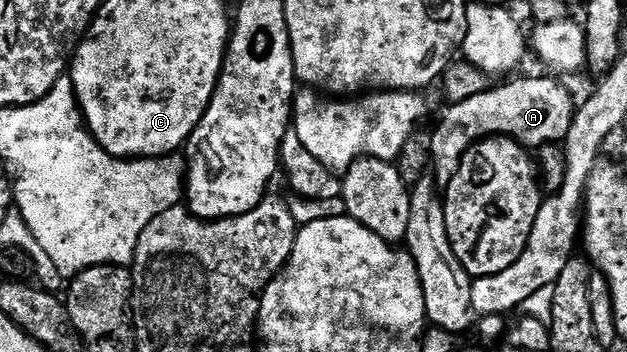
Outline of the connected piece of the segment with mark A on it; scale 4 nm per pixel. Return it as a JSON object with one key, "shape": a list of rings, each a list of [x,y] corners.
{"shape":[[[513,77],[501,83],[502,86],[487,88],[475,97],[447,107],[442,122],[430,134],[432,179],[435,184],[442,180],[442,190],[449,185],[446,180],[452,182],[463,154],[482,139],[514,139],[530,150],[565,141],[576,111],[576,100],[570,97],[569,90],[554,80],[520,77]]]}

